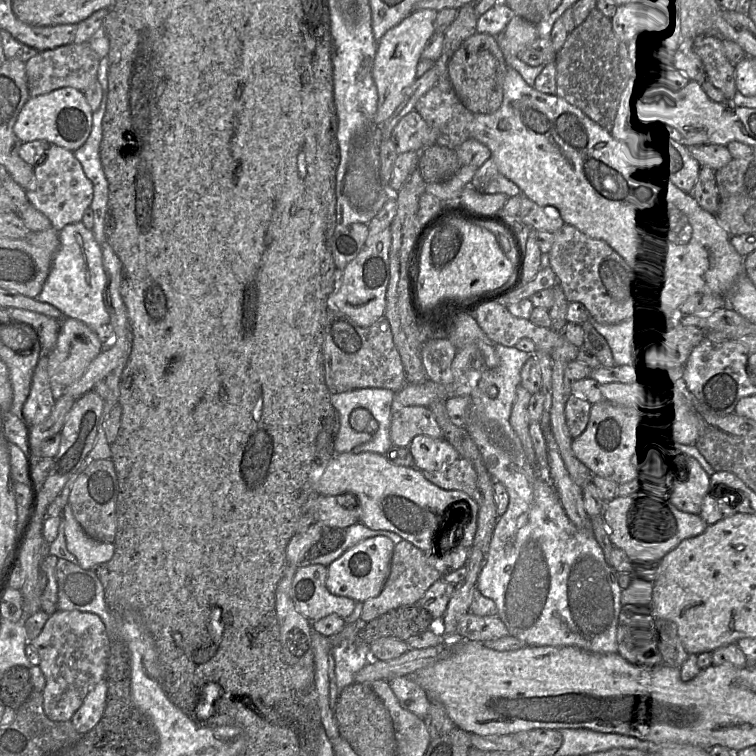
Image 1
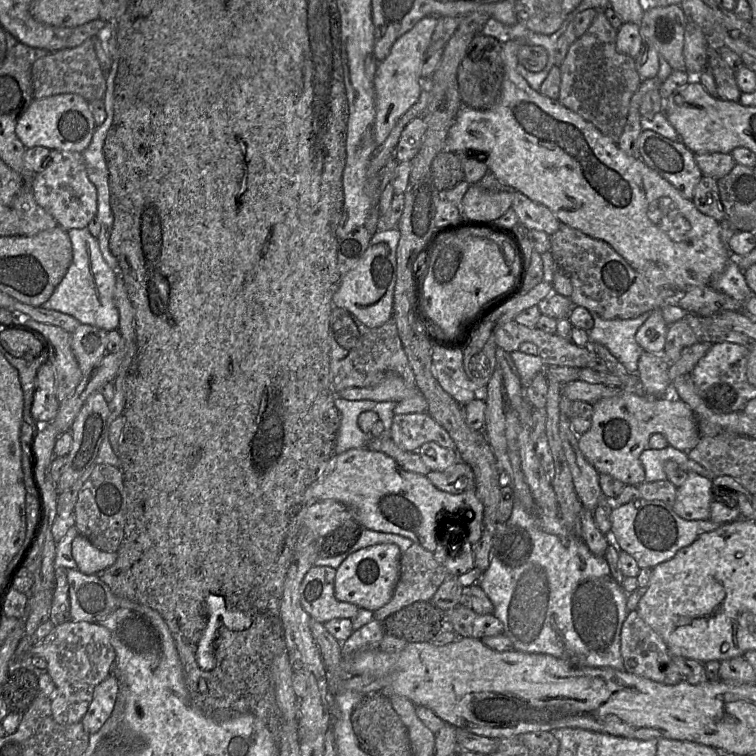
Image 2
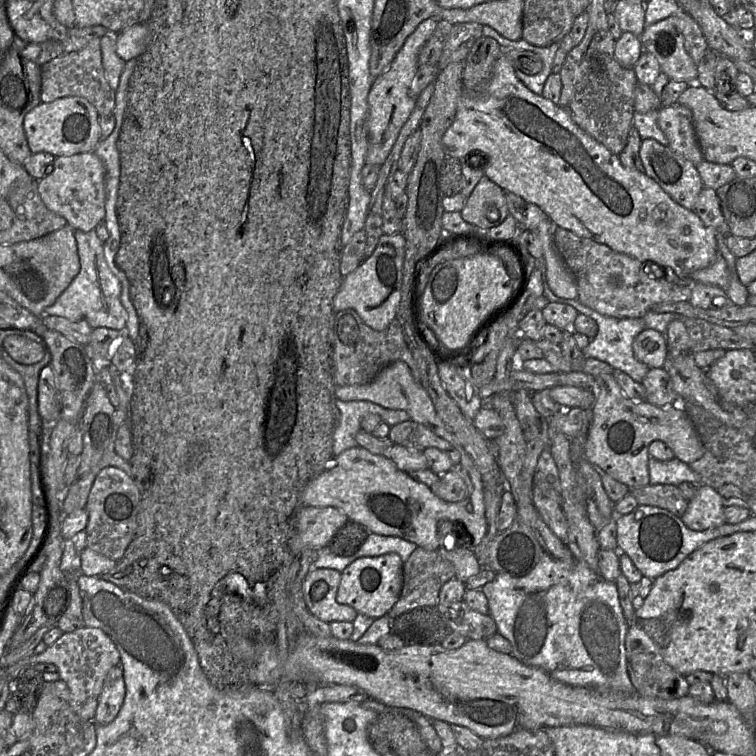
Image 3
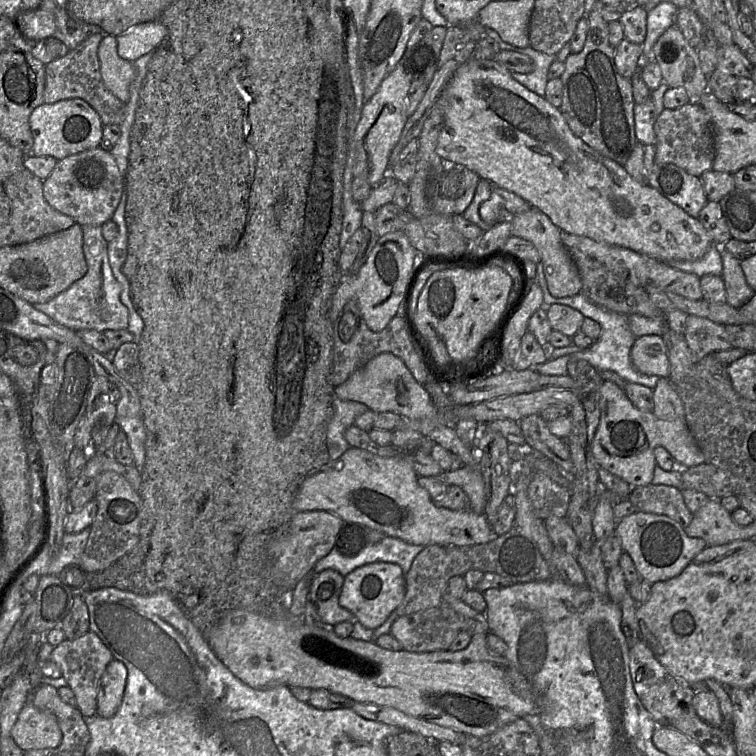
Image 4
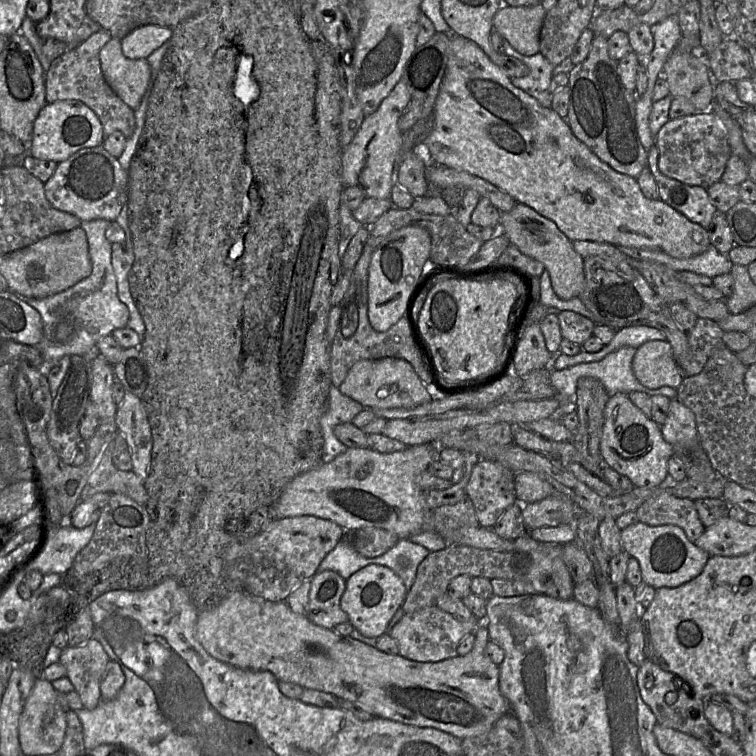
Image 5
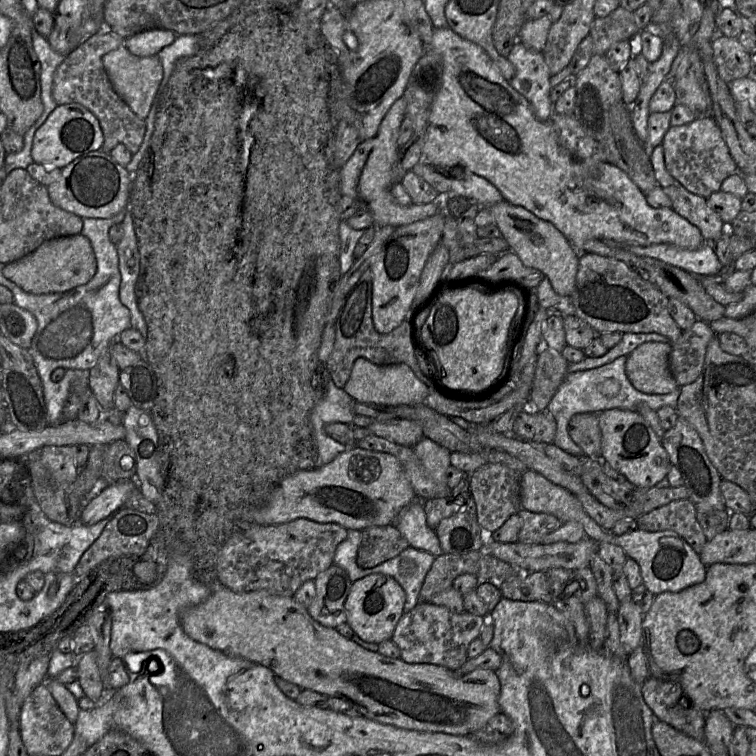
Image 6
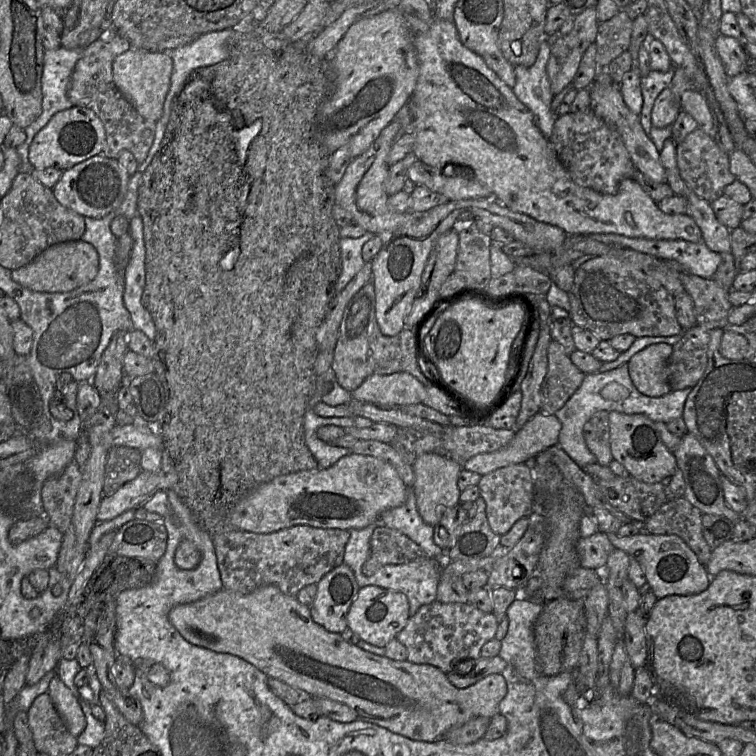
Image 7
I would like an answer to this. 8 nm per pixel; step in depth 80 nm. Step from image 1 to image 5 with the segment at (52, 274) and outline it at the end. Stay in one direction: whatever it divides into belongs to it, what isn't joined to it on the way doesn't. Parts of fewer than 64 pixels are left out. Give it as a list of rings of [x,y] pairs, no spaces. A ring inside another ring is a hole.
[[[94,219],[94,220],[89,220],[89,221],[84,221],[81,224],[82,229],[85,231],[86,233],[86,237],[87,237],[87,241],[88,241],[88,251],[89,251],[89,256],[90,256],[90,260],[92,263],[92,272],[91,274],[85,278],[84,280],[78,282],[77,284],[75,284],[74,286],[72,286],[71,288],[62,291],[60,293],[57,293],[55,295],[49,296],[49,297],[45,297],[45,298],[28,298],[28,297],[24,297],[21,295],[18,295],[23,301],[25,301],[27,304],[29,304],[31,307],[33,307],[35,310],[37,310],[41,316],[42,319],[42,323],[43,323],[43,332],[42,332],[42,339],[39,342],[38,345],[32,345],[32,346],[37,346],[42,354],[43,357],[43,362],[40,365],[40,367],[38,368],[38,370],[47,378],[47,381],[49,383],[49,387],[50,387],[50,392],[52,395],[52,398],[55,396],[55,394],[58,391],[58,388],[61,385],[61,379],[63,378],[63,371],[60,370],[59,366],[55,366],[58,365],[58,362],[63,359],[65,356],[71,356],[71,355],[81,355],[81,356],[86,356],[88,353],[91,353],[93,350],[96,350],[96,344],[98,342],[98,340],[104,336],[108,336],[108,335],[112,335],[112,333],[117,330],[117,329],[122,329],[127,327],[128,321],[129,321],[129,310],[127,308],[127,306],[125,304],[123,304],[120,299],[118,298],[118,293],[117,293],[117,280],[116,280],[116,276],[112,267],[112,263],[111,263],[111,250],[112,250],[112,243],[110,243],[106,236],[105,236],[105,231],[107,229],[107,227],[110,225],[111,221],[109,220],[105,220],[105,219]]]

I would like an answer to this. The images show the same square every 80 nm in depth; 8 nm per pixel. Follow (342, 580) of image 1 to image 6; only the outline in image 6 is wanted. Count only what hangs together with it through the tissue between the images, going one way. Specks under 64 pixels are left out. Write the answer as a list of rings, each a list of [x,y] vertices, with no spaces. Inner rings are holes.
[[[370,574],[352,583],[344,603],[347,624],[364,642],[380,644],[391,640],[395,628],[404,614],[406,594],[393,578],[382,574]]]

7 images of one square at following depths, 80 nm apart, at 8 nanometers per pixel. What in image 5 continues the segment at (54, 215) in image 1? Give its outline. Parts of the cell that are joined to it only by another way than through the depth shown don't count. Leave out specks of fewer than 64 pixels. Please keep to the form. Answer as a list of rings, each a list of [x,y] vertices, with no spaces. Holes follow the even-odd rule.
[[[96,146],[82,149],[66,161],[57,163],[53,175],[44,183],[44,190],[46,198],[54,208],[75,215],[82,222],[94,219],[115,221],[127,202],[127,186],[127,171],[121,167],[117,158],[110,155],[103,146]]]

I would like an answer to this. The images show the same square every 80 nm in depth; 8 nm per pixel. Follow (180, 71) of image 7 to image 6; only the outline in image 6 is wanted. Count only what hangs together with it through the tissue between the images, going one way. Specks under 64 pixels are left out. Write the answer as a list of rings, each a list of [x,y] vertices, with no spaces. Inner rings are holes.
[[[178,35],[172,44],[157,53],[163,66],[160,92],[166,88],[177,61],[195,55],[198,50],[199,35]]]

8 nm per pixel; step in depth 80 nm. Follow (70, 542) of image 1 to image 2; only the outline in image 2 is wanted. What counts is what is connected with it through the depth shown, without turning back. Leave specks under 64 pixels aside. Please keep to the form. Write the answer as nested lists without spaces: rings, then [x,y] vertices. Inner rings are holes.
[[[82,535],[74,538],[71,550],[77,569],[84,574],[96,575],[112,566],[117,560],[117,553],[99,550]]]

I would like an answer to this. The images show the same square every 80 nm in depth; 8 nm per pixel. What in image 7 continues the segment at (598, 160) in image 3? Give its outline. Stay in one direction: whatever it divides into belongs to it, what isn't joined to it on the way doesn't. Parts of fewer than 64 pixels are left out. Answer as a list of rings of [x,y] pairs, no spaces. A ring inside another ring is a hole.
[[[433,16],[433,19],[431,21],[431,24],[429,26],[429,29],[423,33],[414,33],[413,34],[413,43],[414,43],[414,47],[416,50],[416,54],[417,54],[417,60],[418,60],[418,77],[416,80],[416,84],[413,90],[412,95],[410,96],[407,104],[410,108],[411,111],[411,121],[413,121],[413,135],[414,135],[414,145],[413,145],[413,149],[412,152],[415,154],[417,160],[432,166],[432,167],[436,167],[436,168],[443,168],[445,169],[449,174],[455,173],[454,176],[457,178],[464,178],[464,179],[469,179],[470,176],[472,176],[475,180],[477,180],[478,182],[480,182],[481,184],[483,184],[484,186],[486,186],[492,193],[492,197],[500,202],[501,204],[505,205],[507,208],[509,208],[510,210],[514,211],[514,212],[518,212],[518,213],[522,213],[525,215],[528,215],[530,217],[532,217],[533,219],[540,221],[540,222],[544,222],[544,223],[548,223],[554,226],[557,226],[559,228],[561,228],[562,230],[564,230],[566,232],[566,234],[568,236],[576,236],[576,235],[590,235],[590,234],[619,234],[619,235],[623,235],[626,237],[630,237],[630,238],[646,238],[646,239],[656,239],[656,240],[674,240],[674,239],[681,239],[681,240],[685,240],[685,241],[689,241],[689,242],[693,242],[693,243],[697,243],[702,241],[702,232],[700,230],[700,228],[698,227],[698,225],[696,224],[696,222],[687,214],[667,214],[664,213],[662,210],[659,209],[659,207],[657,206],[657,203],[649,196],[648,193],[646,193],[643,188],[640,186],[639,183],[637,183],[635,180],[633,180],[632,178],[628,178],[628,179],[624,179],[620,182],[618,190],[615,194],[602,194],[599,192],[596,192],[590,188],[587,187],[583,187],[578,185],[577,183],[575,183],[573,181],[573,179],[570,177],[568,171],[566,170],[566,168],[563,166],[563,164],[561,163],[561,161],[558,159],[556,152],[554,150],[554,148],[552,147],[549,139],[545,138],[543,136],[543,134],[541,133],[541,131],[539,130],[539,128],[535,125],[534,123],[534,118],[533,118],[533,114],[531,113],[531,111],[521,102],[519,101],[519,99],[515,96],[515,94],[513,93],[512,89],[507,86],[485,63],[485,61],[476,53],[472,52],[471,50],[469,50],[468,48],[466,48],[459,40],[455,25],[453,22],[448,21],[448,20],[442,20],[439,18],[436,18]]]

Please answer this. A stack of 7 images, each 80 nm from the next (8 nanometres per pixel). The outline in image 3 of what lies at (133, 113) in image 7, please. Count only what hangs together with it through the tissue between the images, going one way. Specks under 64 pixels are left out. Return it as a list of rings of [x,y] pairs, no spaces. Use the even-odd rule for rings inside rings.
[[[100,38],[90,40],[79,51],[64,53],[41,65],[41,102],[48,103],[69,96],[87,99],[96,108],[99,115],[113,114],[115,92],[110,88],[103,70]]]

